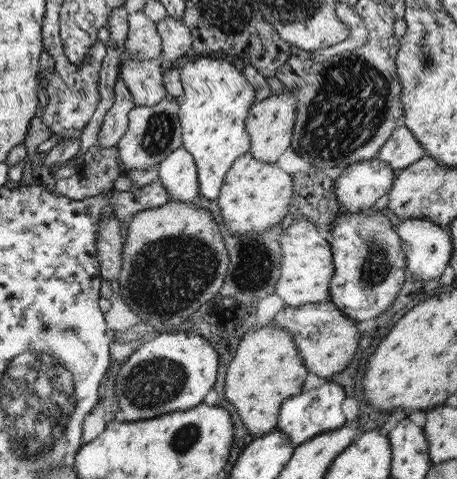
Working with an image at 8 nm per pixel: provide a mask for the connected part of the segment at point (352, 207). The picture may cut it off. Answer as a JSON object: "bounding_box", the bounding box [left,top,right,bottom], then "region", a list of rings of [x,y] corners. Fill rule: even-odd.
{"bounding_box":[334,158,395,214],"region":[[[376,158],[346,165],[334,184],[339,210],[350,214],[370,210],[378,198],[390,191],[395,176],[388,163]]]}

